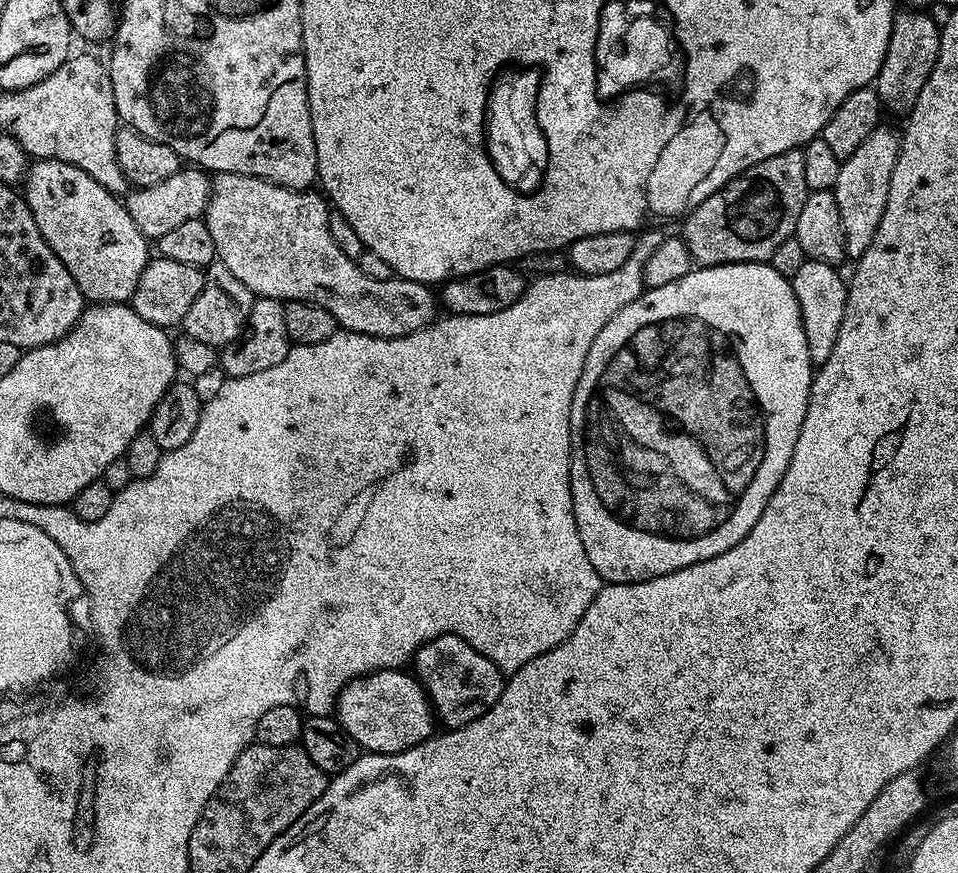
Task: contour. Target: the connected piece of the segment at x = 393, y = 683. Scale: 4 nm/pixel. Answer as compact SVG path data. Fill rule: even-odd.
M404 670L373 672L370 676L352 681L340 694L340 725L358 741L365 753L404 752L434 734L435 728L432 727L436 722L438 724L434 704L423 683L415 675L407 676L406 673Z

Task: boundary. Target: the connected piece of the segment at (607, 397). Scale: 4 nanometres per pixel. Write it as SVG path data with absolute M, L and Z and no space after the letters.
M768 262L697 267L670 282L670 286L641 291L637 300L614 313L606 326L602 326L598 338L594 338L590 354L586 354L582 378L578 378L570 410L574 522L578 526L578 538L582 538L582 546L586 546L586 554L601 581L641 584L644 580L653 580L679 568L714 558L746 538L754 522L758 522L762 510L766 510L770 494L774 494L778 482L782 482L786 466L790 466L794 442L798 442L798 434L806 418L813 375L814 366L806 350L806 334L802 330L798 298L794 298L792 281L778 274L778 270L774 270Z

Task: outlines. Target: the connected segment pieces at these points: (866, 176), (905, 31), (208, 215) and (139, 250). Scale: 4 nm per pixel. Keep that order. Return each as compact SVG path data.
M887 126L875 128L840 165L838 182L834 195L838 202L838 214L844 227L844 245L849 257L859 258L870 246L874 234L878 230L878 222L882 222L882 214L886 210L886 198L890 190L890 178L894 174L894 166L898 162L901 137L896 136Z
M900 10L892 20L892 37L886 46L886 58L878 70L874 87L880 96L881 105L892 112L907 114L918 102L926 78L938 62L940 49L940 30L931 15L924 10Z
M216 172L210 180L208 204L204 207L204 215L202 218L210 230L210 235L214 238L214 246L216 247L219 263L224 264L226 270L230 270L230 274L234 274L234 278L238 278L238 282L245 284L257 297L265 296L271 300L281 302L309 300L311 304L317 304L326 310L330 310L330 314L334 314L336 323L341 329L350 332L361 332L367 336L380 336L384 340L417 332L419 328L427 328L429 324L433 323L438 316L438 313L436 313L436 300L438 304L437 293L435 296L432 293L435 291L429 285L419 284L413 280L402 280L399 278L375 280L366 274L362 274L359 263L351 260L346 254L342 254L342 250L338 250L338 246L334 246L334 238L330 238L330 232L328 230L329 211L329 201L319 191L306 190L303 192L295 192L292 188L283 188L280 184L271 184L270 181L260 180L256 176L239 176L237 172Z
M42 160L27 165L22 195L50 250L70 270L85 301L122 304L131 301L141 272L150 259L150 241L134 226L117 193L108 192L86 170L62 160Z

